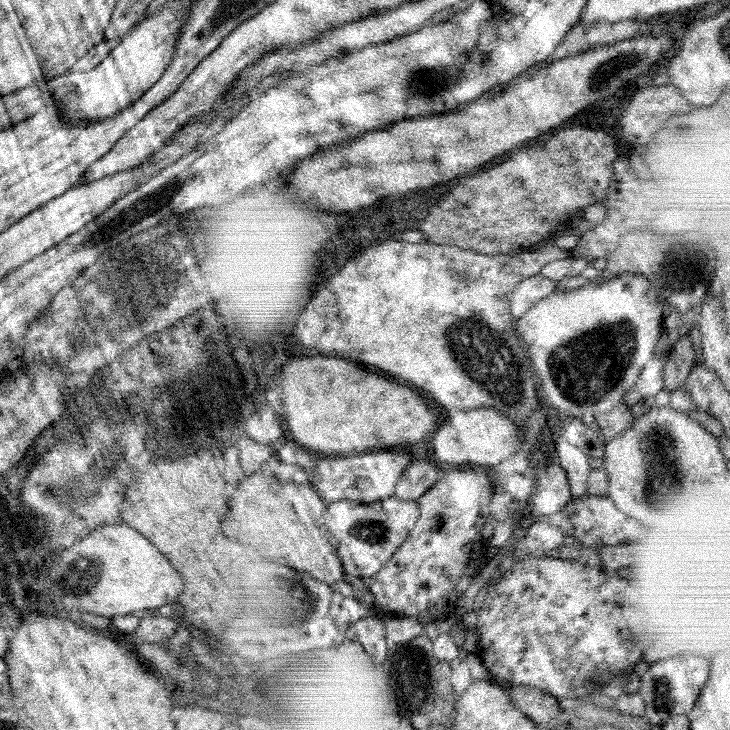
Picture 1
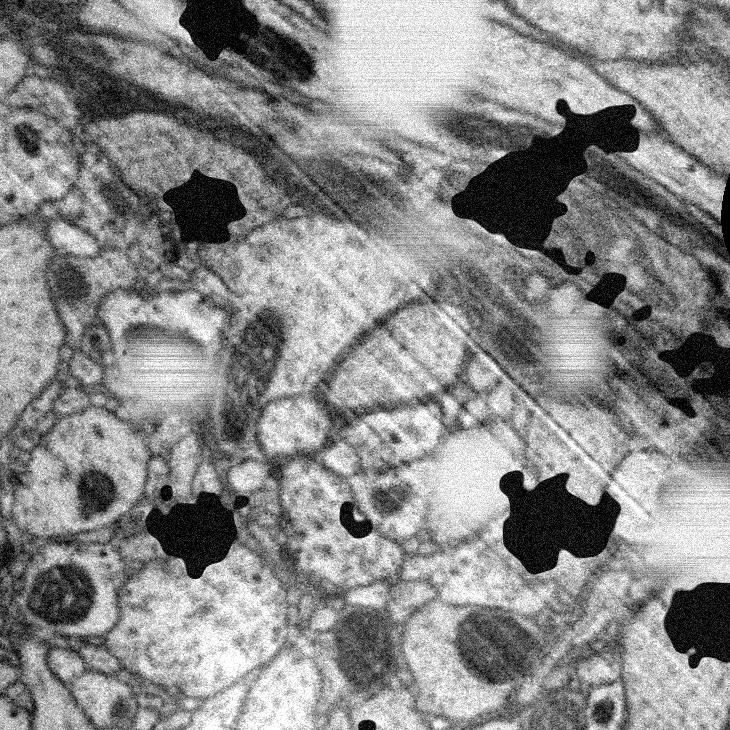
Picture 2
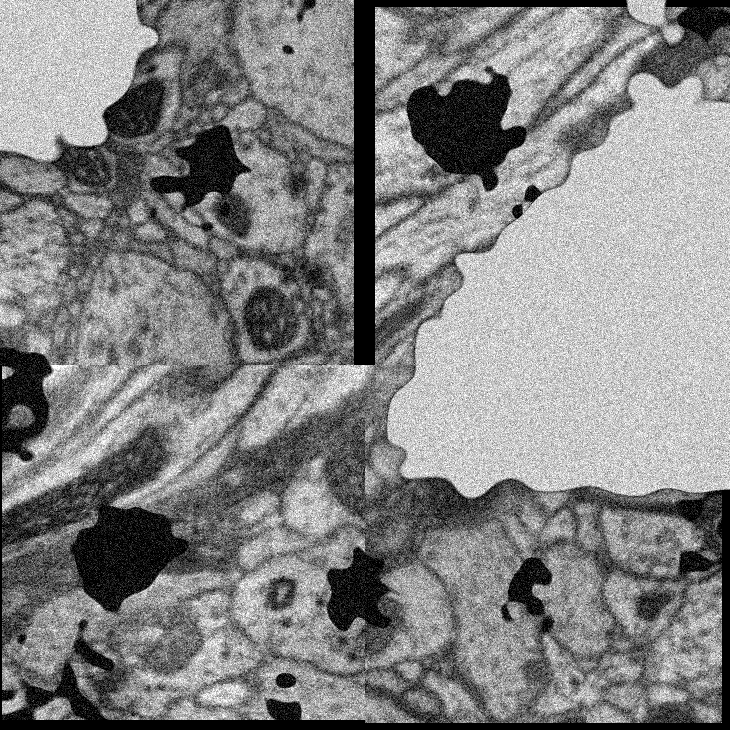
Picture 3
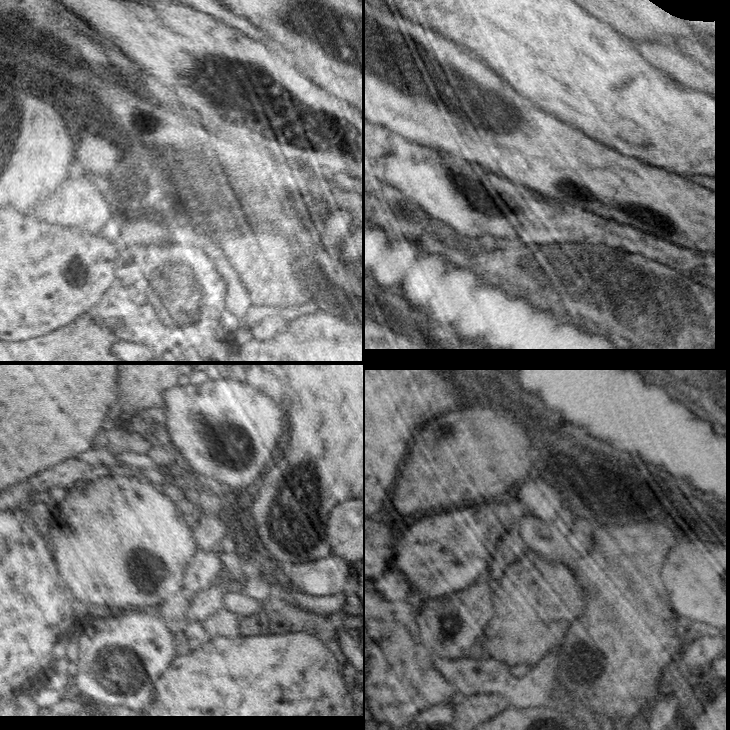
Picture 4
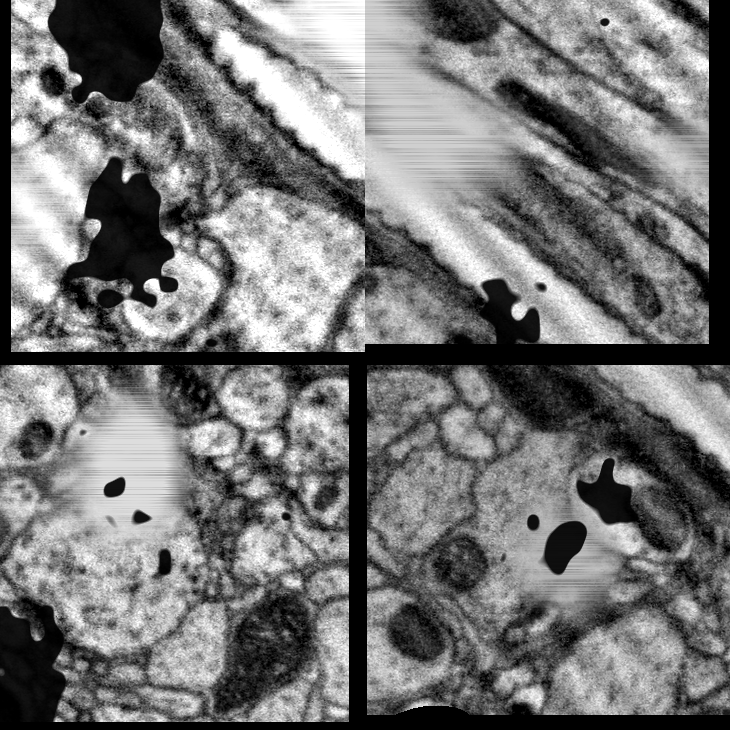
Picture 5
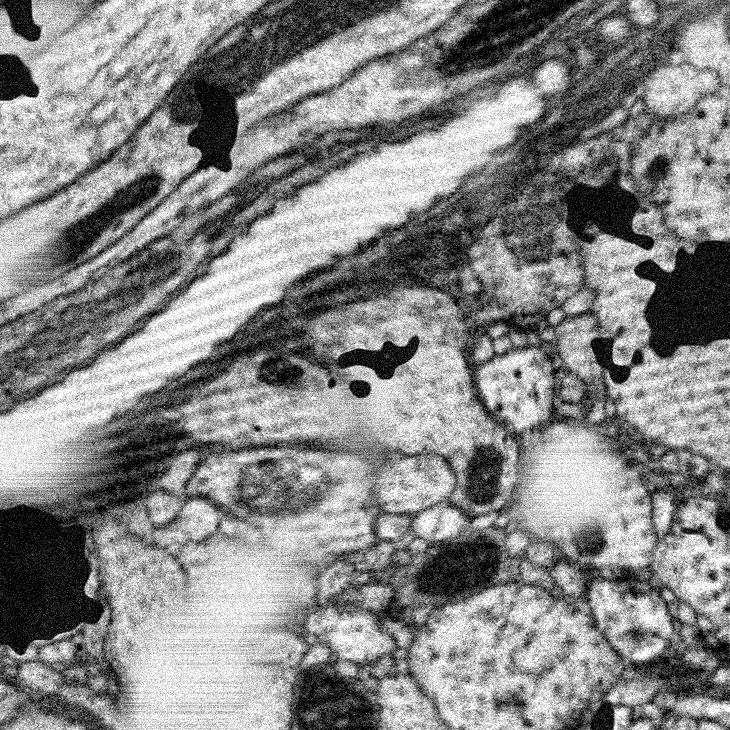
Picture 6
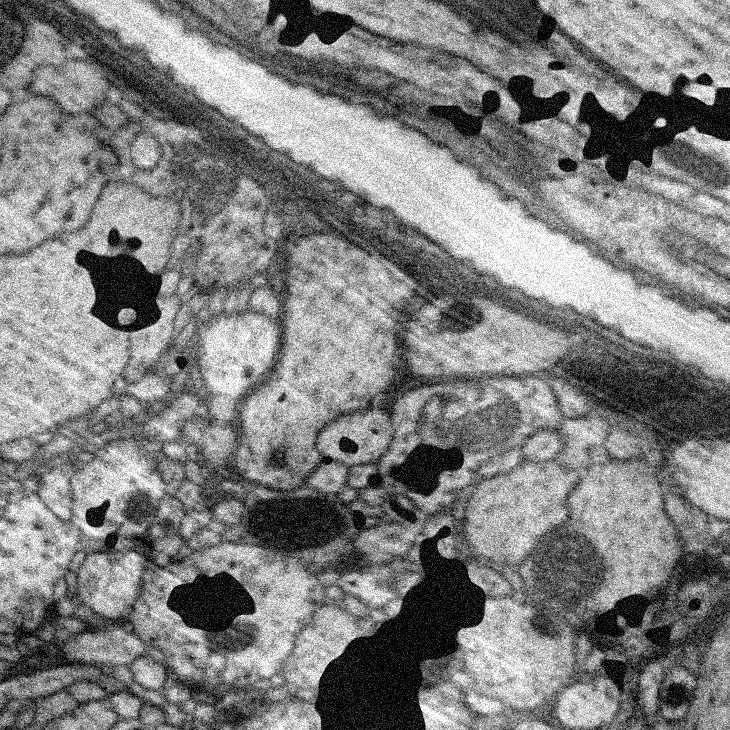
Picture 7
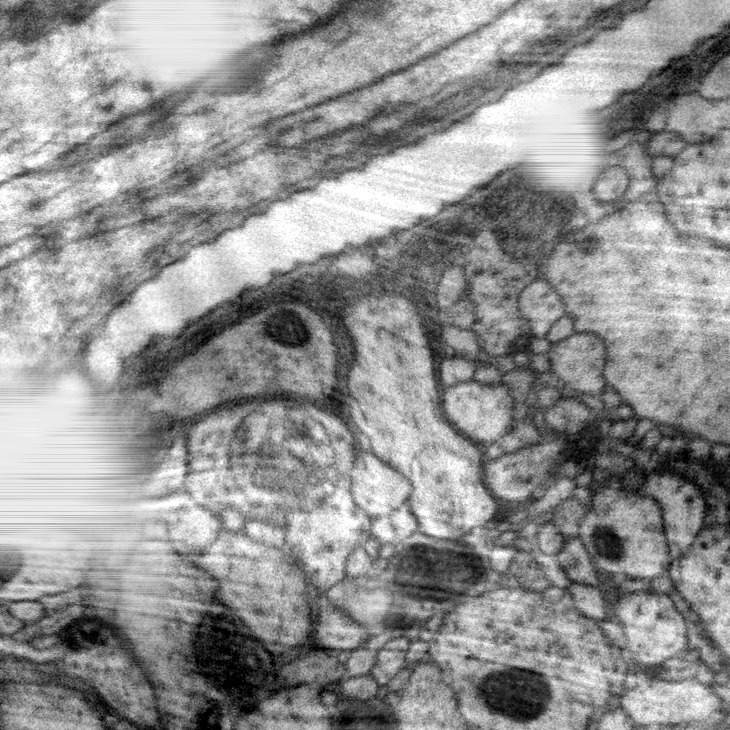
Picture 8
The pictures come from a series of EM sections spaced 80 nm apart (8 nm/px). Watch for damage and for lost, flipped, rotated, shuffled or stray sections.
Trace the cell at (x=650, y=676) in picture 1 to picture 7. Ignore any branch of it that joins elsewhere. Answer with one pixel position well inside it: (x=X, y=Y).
(x=146, y=672)

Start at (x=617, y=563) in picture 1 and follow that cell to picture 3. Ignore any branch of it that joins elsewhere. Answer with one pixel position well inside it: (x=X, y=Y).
(x=183, y=254)

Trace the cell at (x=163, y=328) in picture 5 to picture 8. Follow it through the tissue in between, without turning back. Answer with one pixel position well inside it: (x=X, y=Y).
(x=484, y=414)

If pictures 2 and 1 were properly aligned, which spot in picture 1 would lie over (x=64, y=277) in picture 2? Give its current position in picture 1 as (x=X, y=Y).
(x=685, y=260)

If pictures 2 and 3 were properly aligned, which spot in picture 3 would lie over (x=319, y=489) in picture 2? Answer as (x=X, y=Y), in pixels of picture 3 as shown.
(x=29, y=216)

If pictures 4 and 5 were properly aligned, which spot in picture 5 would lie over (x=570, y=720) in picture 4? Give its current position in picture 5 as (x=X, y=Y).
(x=442, y=611)

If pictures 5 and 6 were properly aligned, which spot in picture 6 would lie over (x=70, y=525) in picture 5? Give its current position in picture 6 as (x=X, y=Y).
(x=552, y=623)

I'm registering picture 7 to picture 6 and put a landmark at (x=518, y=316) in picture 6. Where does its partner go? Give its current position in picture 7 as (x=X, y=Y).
(x=220, y=270)

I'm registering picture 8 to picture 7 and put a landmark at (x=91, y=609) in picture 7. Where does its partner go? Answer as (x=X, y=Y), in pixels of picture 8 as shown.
(x=671, y=660)

